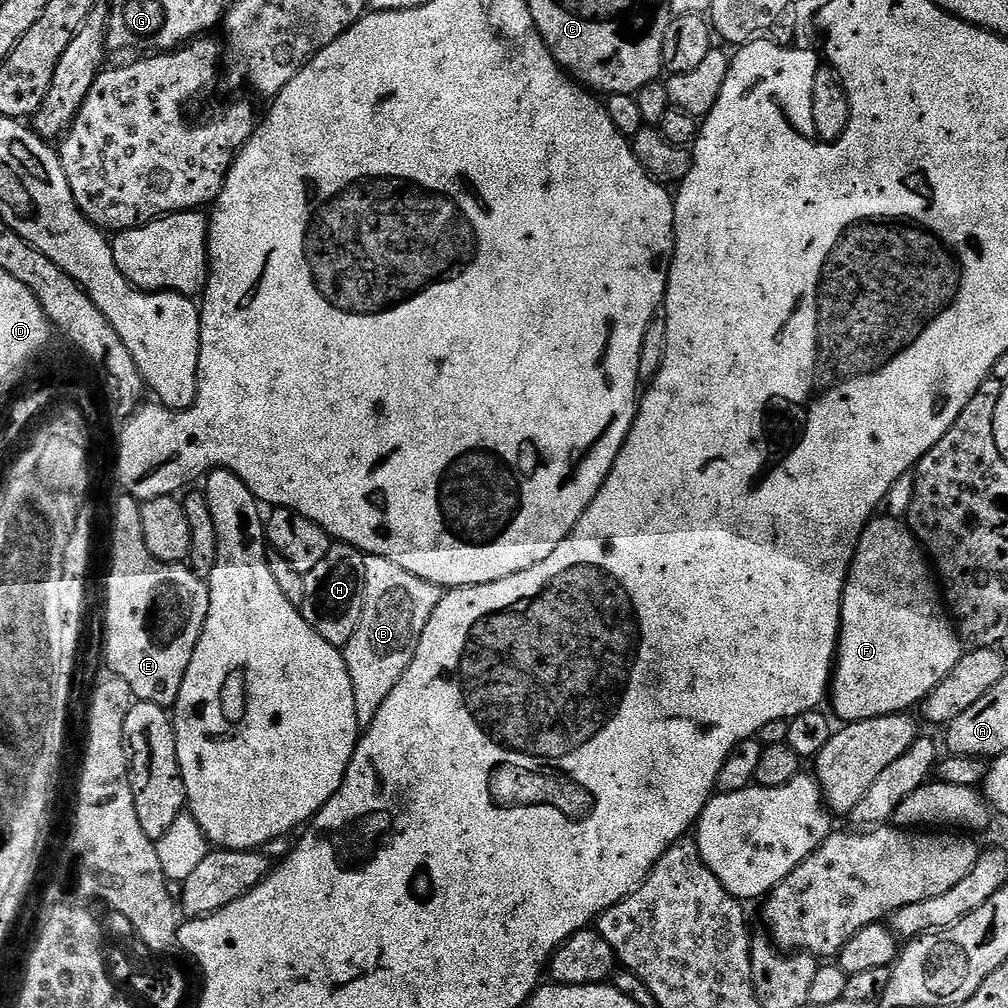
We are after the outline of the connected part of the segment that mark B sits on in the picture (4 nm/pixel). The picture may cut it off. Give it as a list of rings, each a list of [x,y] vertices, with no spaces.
[[[365,555],[364,565],[366,586],[362,618],[358,618],[354,638],[350,638],[342,651],[354,686],[354,710],[358,714],[358,722],[367,726],[374,722],[374,714],[382,710],[382,702],[390,698],[390,690],[394,690],[402,674],[406,674],[418,650],[422,630],[426,630],[430,614],[438,610],[442,589],[434,582],[426,582],[410,574],[410,570],[402,570],[402,566],[390,562],[390,558]]]

